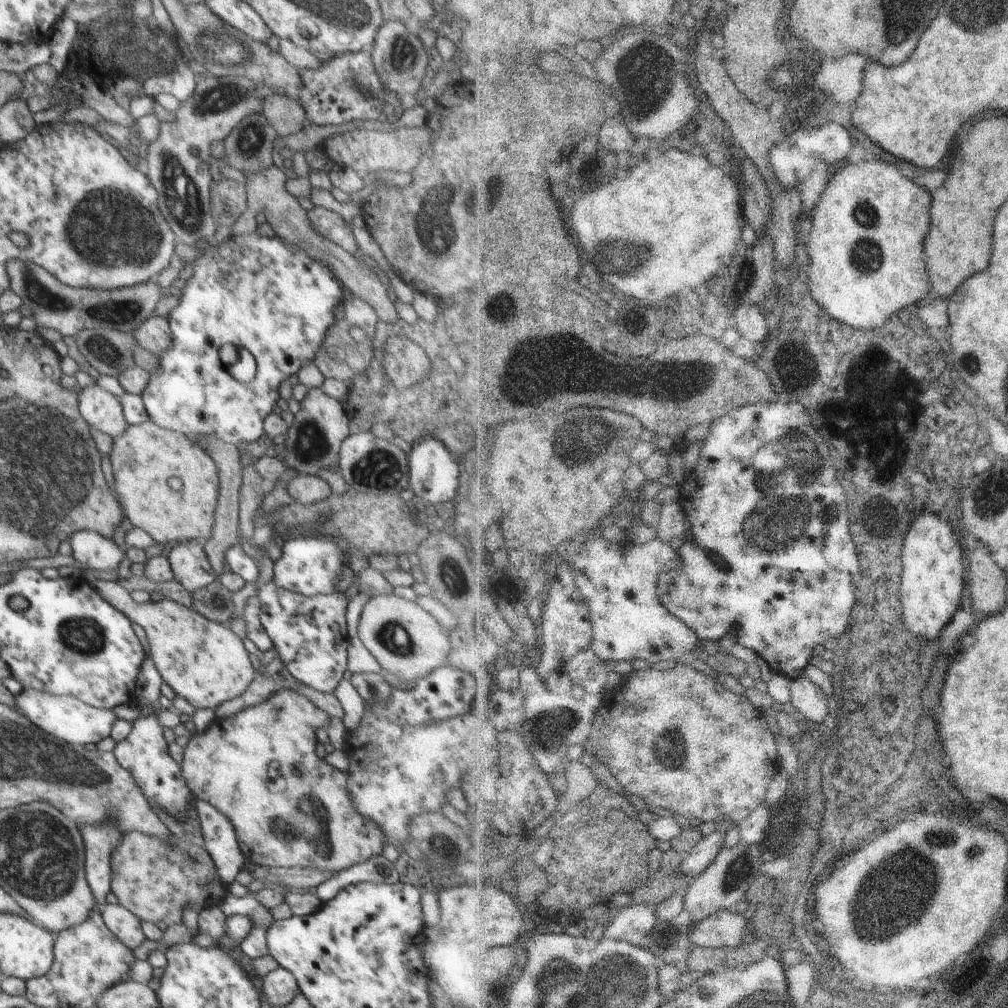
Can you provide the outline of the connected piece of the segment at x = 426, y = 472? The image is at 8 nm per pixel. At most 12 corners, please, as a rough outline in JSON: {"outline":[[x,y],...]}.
{"outline":[[437,439],[407,458],[409,488],[422,501],[454,500],[467,472]]}

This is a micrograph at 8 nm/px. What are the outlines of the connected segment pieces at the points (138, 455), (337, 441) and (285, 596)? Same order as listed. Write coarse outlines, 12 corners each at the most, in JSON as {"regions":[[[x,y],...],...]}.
{"regions":[[[147,421],[113,438],[113,493],[155,543],[211,536],[219,475]],[[308,390],[284,443],[289,472],[339,466],[344,402]],[[239,544],[232,571],[288,673],[334,693],[347,670],[347,604],[259,578]]]}

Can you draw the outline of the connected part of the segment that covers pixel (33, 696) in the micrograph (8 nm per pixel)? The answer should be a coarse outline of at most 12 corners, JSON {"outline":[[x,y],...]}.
{"outline":[[24,689],[16,710],[70,745],[97,744],[117,719],[71,695]]}

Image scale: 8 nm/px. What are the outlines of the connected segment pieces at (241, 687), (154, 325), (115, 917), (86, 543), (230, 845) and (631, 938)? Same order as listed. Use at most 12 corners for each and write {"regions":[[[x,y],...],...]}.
{"regions":[[[89,583],[145,631],[161,678],[195,708],[241,696],[243,640],[196,607]],[[152,315],[132,334],[156,356],[171,343],[168,320]],[[107,903],[101,916],[132,952],[147,939],[141,921],[124,906]],[[89,529],[69,541],[85,567],[118,568],[126,550]],[[194,799],[204,848],[227,886],[241,872],[232,822],[208,802]],[[658,904],[627,906],[610,920],[606,940],[647,946]]]}

